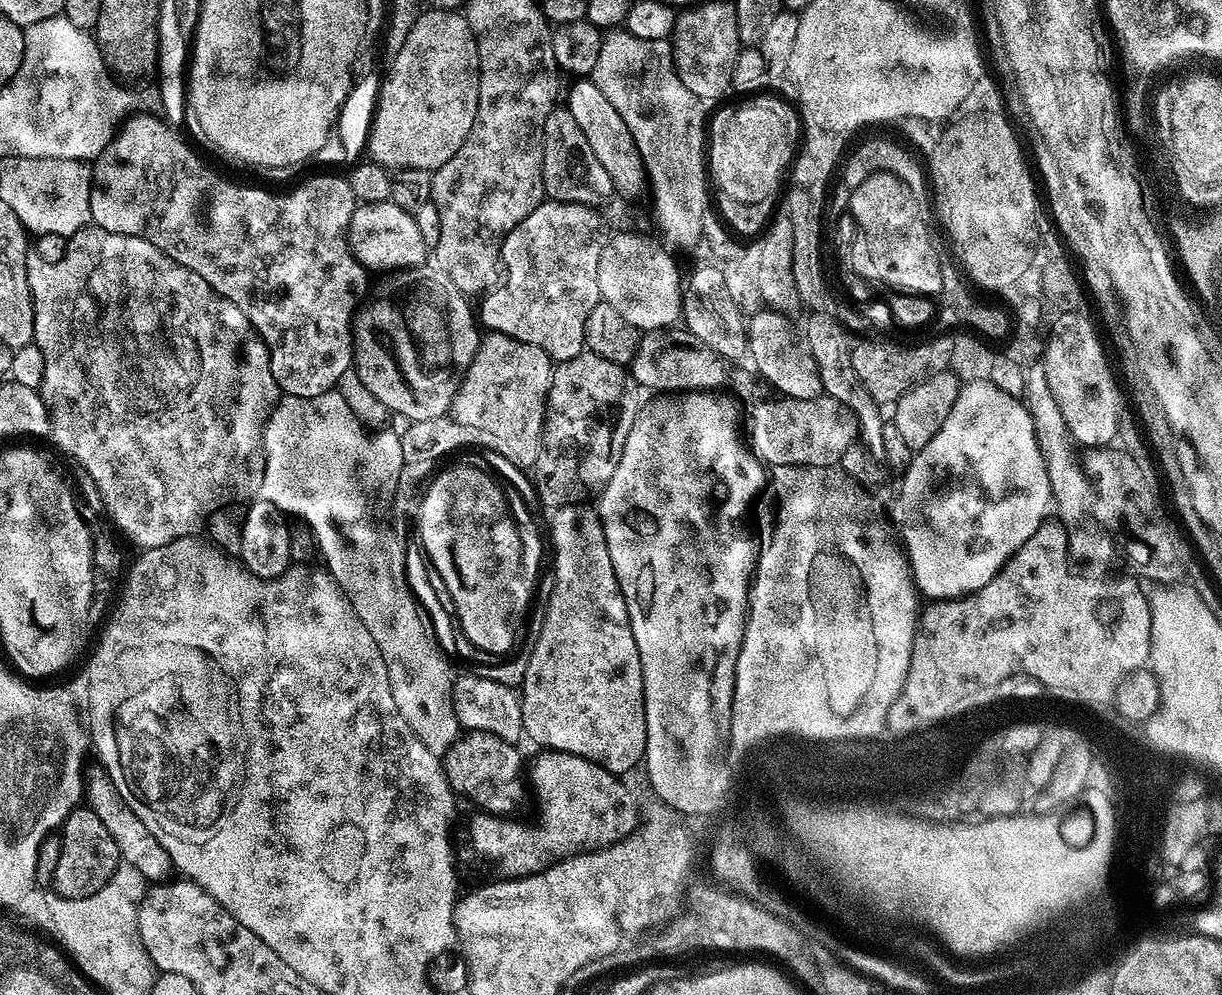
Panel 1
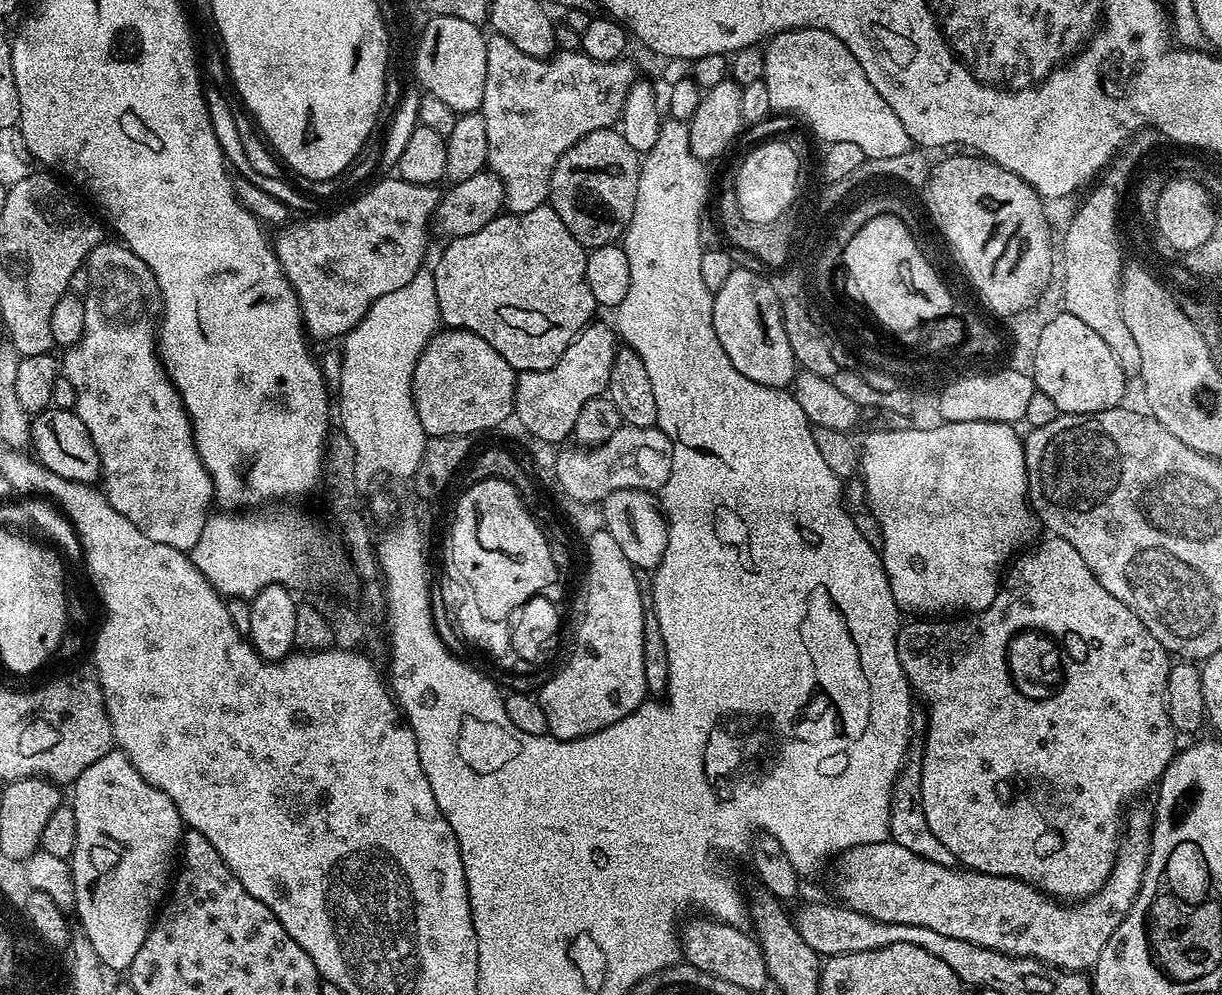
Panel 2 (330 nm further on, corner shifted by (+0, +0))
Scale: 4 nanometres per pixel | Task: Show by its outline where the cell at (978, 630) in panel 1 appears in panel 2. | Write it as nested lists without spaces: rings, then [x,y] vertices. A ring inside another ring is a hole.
[[[1057,536],[1047,539],[1041,539],[1035,547],[1028,550],[1033,552],[1025,551],[1007,569],[1000,591],[986,610],[963,618],[909,619],[912,621],[909,624],[908,621],[901,623],[900,630],[896,633],[896,649],[898,662],[902,662],[902,670],[913,693],[928,703],[928,741],[923,741],[922,744],[924,761],[920,789],[922,810],[926,814],[926,822],[930,822],[930,830],[934,830],[934,838],[938,838],[938,842],[942,842],[942,846],[946,846],[946,850],[950,850],[950,854],[954,854],[956,861],[965,869],[985,872],[991,876],[1025,880],[1027,884],[1034,885],[1053,898],[1071,898],[1073,901],[1083,902],[1094,895],[1111,874],[1122,843],[1122,821],[1125,819],[1126,809],[1143,788],[1148,788],[1151,784],[1153,787],[1164,775],[1178,751],[1178,733],[1173,728],[1168,713],[1166,682],[1170,667],[1169,652],[1162,646],[1162,642],[1158,642],[1158,638],[1154,638],[1154,634],[1150,634],[1150,630],[1146,630],[1142,618],[1138,618],[1138,614],[1134,614],[1134,610],[1130,610],[1126,602],[1118,602],[1118,598],[1114,598],[1114,594],[1110,594],[1110,590],[1106,590],[1106,586],[1098,582],[1090,566],[1086,566],[1082,554],[1078,554],[1078,550],[1070,546],[1070,542]],[[1013,776],[1034,778],[1038,782],[1038,790],[1031,800],[1005,806],[997,802],[993,785],[1005,780],[1005,777]]]

